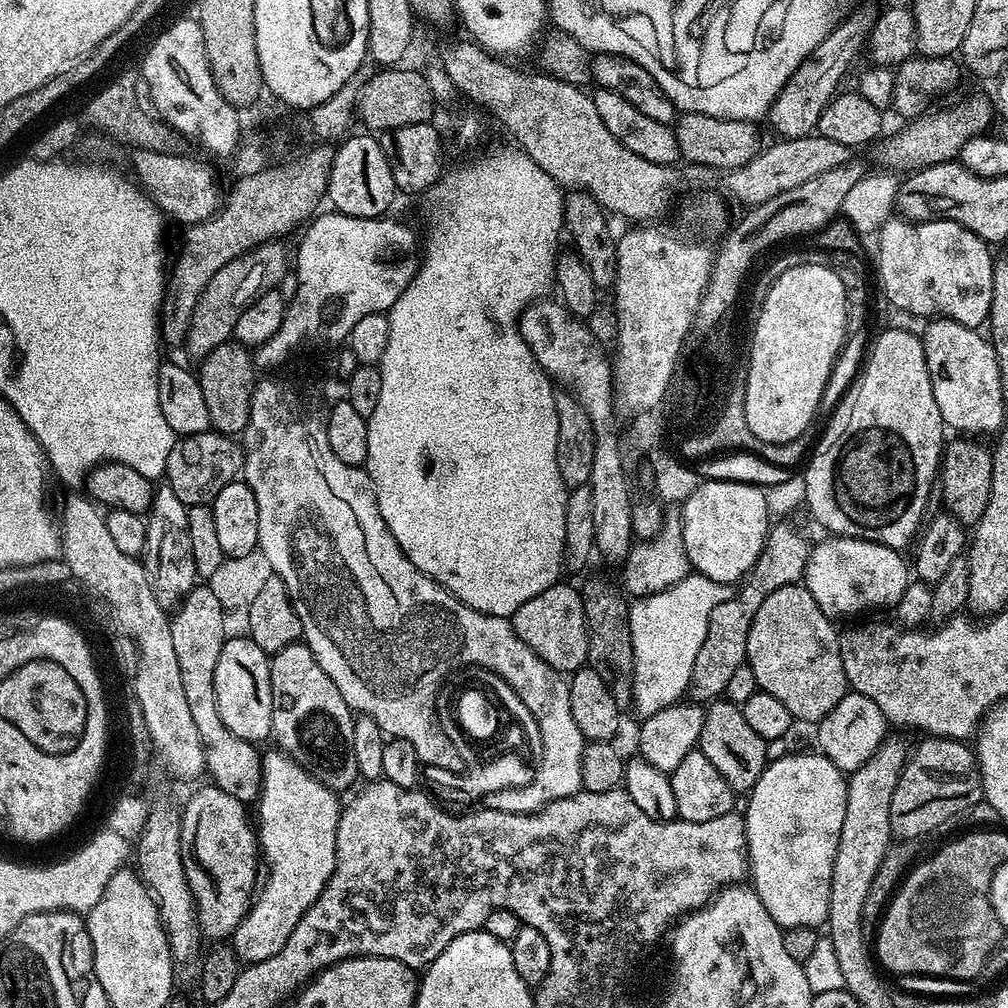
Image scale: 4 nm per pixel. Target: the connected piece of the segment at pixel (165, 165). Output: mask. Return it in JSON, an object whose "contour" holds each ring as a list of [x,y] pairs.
{"contour":[[[137,148],[131,154],[135,179],[165,217],[172,219],[173,216],[180,226],[191,226],[206,222],[220,211],[222,192],[220,196],[220,184],[210,165],[175,152],[151,152]]]}

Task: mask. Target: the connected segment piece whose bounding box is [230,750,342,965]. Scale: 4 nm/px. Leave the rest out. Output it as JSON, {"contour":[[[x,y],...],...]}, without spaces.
{"contour":[[[271,751],[263,753],[260,762],[260,795],[254,801],[256,838],[262,849],[263,867],[264,864],[268,867],[268,877],[265,880],[263,877],[247,914],[241,918],[239,926],[230,937],[232,948],[245,965],[266,962],[266,958],[274,958],[274,954],[278,954],[278,950],[286,946],[286,938],[290,938],[294,926],[298,926],[302,914],[306,914],[306,910],[314,906],[330,874],[334,874],[336,865],[336,835],[342,807],[341,797],[322,782],[318,782],[318,778],[314,778],[285,752]]]}

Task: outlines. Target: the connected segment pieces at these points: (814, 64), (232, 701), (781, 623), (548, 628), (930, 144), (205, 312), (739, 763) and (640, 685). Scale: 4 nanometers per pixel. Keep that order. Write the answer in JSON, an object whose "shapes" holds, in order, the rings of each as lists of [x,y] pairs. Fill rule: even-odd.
{"shapes":[[[[866,4],[851,14],[845,15],[836,28],[830,34],[826,34],[826,38],[818,46],[814,46],[814,50],[810,50],[802,66],[798,66],[798,70],[788,79],[786,86],[772,103],[766,123],[777,132],[777,137],[793,140],[813,135],[817,131],[822,110],[830,103],[832,97],[841,91],[840,83],[843,82],[844,75],[851,70],[856,55],[865,51],[868,37],[876,25],[878,8]]],[[[241,634],[241,636],[229,635],[225,639],[222,654],[218,654],[218,666],[214,666],[214,698],[218,698],[218,714],[222,718],[222,723],[226,725],[226,730],[230,730],[230,734],[248,740],[254,745],[259,745],[260,740],[267,741],[272,734],[274,698],[270,686],[271,665],[269,653],[264,652],[262,646],[255,644],[251,636]]],[[[803,583],[782,586],[782,590],[774,590],[766,602],[758,608],[754,622],[750,624],[750,638],[746,638],[746,666],[754,670],[756,687],[761,692],[778,698],[786,710],[790,710],[793,721],[812,720],[818,722],[842,702],[849,692],[846,670],[842,670],[842,654],[840,653],[840,632],[835,628],[833,617],[828,616],[814,602],[810,590]]],[[[557,582],[542,594],[530,598],[512,617],[512,628],[546,662],[551,668],[561,674],[577,672],[588,663],[588,626],[583,610],[583,598],[579,587],[571,588],[565,582]]],[[[972,96],[961,104],[953,106],[949,112],[931,111],[915,120],[905,123],[901,132],[896,132],[888,141],[883,141],[884,149],[880,152],[880,160],[885,169],[895,170],[900,174],[908,174],[913,170],[928,168],[931,164],[944,164],[948,160],[956,160],[962,146],[970,138],[983,136],[989,131],[994,120],[994,104],[984,96]]],[[[284,242],[260,244],[254,250],[226,262],[206,286],[194,308],[194,318],[190,320],[190,330],[183,342],[183,347],[196,362],[208,356],[218,346],[233,339],[232,331],[238,326],[238,318],[258,297],[279,289],[286,277],[290,275],[290,248]]],[[[717,698],[707,705],[702,722],[702,734],[698,750],[710,758],[714,770],[726,778],[733,793],[747,794],[758,782],[765,766],[770,763],[767,756],[768,741],[758,738],[746,722],[746,714],[739,704],[731,704],[726,698]]],[[[690,574],[682,578],[682,582],[658,594],[641,596],[629,603],[630,636],[633,638],[632,703],[637,717],[653,716],[658,714],[658,710],[685,699],[692,686],[694,661],[698,658],[698,650],[702,650],[702,642],[706,642],[710,614],[714,614],[714,606],[722,606],[722,602],[726,602],[733,595],[733,585],[714,582],[714,578],[706,578],[699,574]]]]}

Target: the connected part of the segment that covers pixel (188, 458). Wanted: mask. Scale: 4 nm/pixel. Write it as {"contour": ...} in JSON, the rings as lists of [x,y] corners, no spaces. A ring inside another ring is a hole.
{"contour":[[[209,430],[193,436],[181,436],[176,441],[174,450],[170,450],[170,458],[164,467],[167,487],[178,494],[178,498],[186,505],[207,504],[211,505],[214,498],[218,498],[218,490],[230,481],[237,479],[244,470],[244,449],[231,436],[223,436],[221,432]]]}

